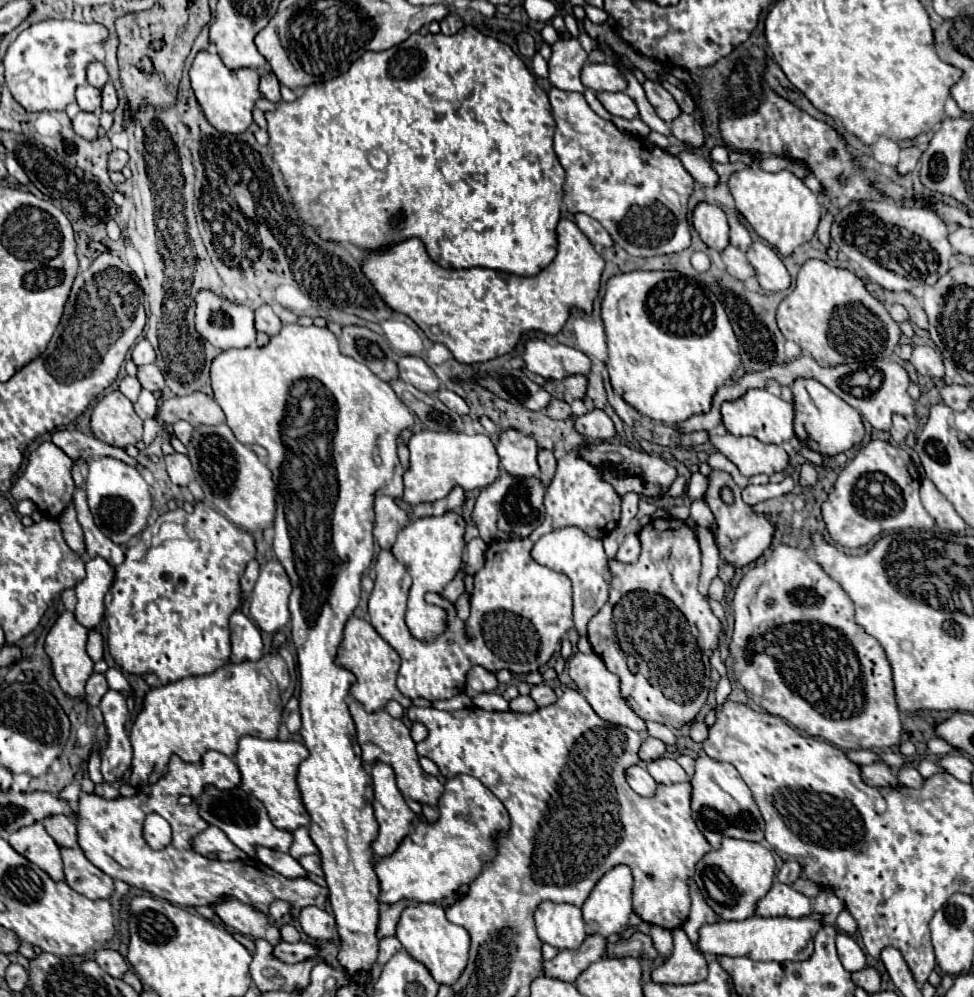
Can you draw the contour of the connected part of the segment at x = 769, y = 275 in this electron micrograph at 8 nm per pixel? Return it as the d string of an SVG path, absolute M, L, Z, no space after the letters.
M759 240L753 242L753 246L747 250L747 258L755 266L757 282L761 284L763 290L779 292L791 286L791 278L783 260L769 244L759 242Z

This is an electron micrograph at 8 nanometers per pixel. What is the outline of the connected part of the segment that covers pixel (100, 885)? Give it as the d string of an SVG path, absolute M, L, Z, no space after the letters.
M61 848L63 862L65 862L65 882L77 890L79 894L97 900L97 898L109 898L113 892L113 878L107 874L101 874L97 866L93 866L81 850L69 850Z

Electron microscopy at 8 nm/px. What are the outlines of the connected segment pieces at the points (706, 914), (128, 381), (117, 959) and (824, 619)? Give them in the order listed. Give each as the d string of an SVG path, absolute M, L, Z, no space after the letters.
M691 878L687 880L687 884L689 884L689 890L691 890L691 898L693 898L693 910L691 910L689 918L687 918L687 922L683 924L683 930L689 936L689 940L695 942L697 940L697 930L703 924L711 924L711 922L718 922L721 919L713 914L713 910L709 910L709 906L705 906L703 898L699 896L698 886Z
M125 376L125 378L121 380L121 384L119 384L119 390L121 390L131 402L135 402L137 396L139 396L139 392L141 392L141 384L137 382L137 378Z
M101 948L95 952L95 962L107 972L111 974L113 978L121 978L127 970L129 970L129 964L127 960L117 952L117 950L111 950L111 948Z
M777 546L773 550L773 554L763 562L763 564L755 564L749 568L749 572L741 578L741 582L735 588L735 598L733 598L733 616L735 616L735 630L729 642L729 654L733 658L733 666L731 666L731 674L737 682L739 688L743 688L747 692L747 696L759 704L763 710L767 710L773 716L779 716L783 720L787 720L789 724L793 724L797 730L815 736L815 738L823 738L829 744L841 748L841 750L871 750L871 748L891 748L891 746L899 746L901 742L901 712L897 708L895 702L895 690L893 690L893 678L891 678L891 666L885 658L885 652L881 650L879 642L875 638L869 638L869 634L865 634L857 624L855 624L855 610L853 610L853 602L851 598L845 594L845 590L841 590L841 586L837 582L833 582L833 578L829 578L825 574L825 570L821 570L821 566L817 566L817 562L813 562L813 558L809 558L811 554L799 548L791 548L791 546Z

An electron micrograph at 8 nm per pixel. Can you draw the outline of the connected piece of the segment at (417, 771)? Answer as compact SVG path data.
M355 700L349 702L349 712L353 714L353 720L357 726L357 740L359 740L359 746L363 750L363 760L371 762L371 764L373 762L391 764L395 774L397 774L397 780L399 780L399 790L405 798L437 808L437 800L443 794L443 784L435 776L423 772L423 768L419 766L419 754L415 750L415 742L409 734L409 728L401 720L387 714L385 710L377 710L371 714L365 712L363 706Z

